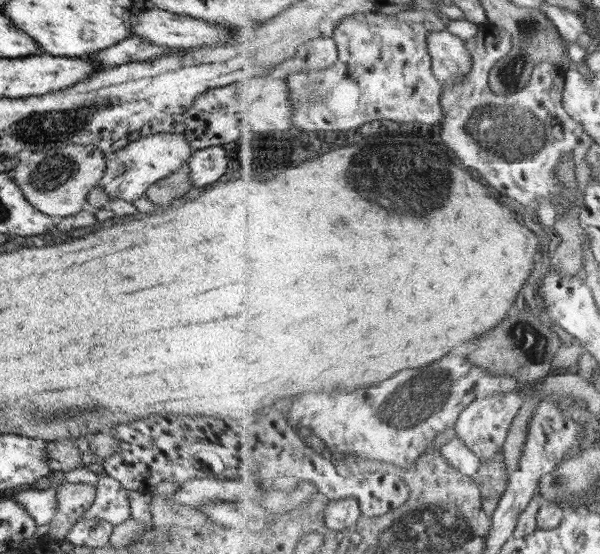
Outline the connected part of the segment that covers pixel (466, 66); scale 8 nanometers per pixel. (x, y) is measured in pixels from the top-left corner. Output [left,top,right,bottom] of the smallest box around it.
[429,28,473,86]

